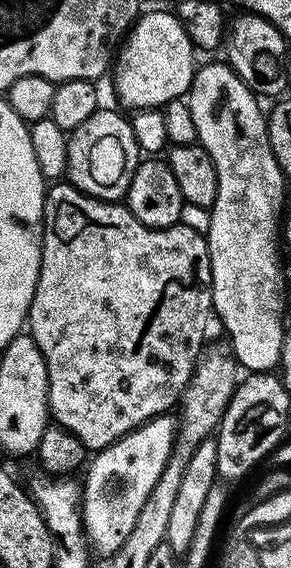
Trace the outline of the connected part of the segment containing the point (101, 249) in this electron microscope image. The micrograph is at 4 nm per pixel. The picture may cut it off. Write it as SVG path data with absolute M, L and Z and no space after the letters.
M56 184L56 185L53 185L53 186L56 186L56 187L54 187L54 188L53 188L53 190L52 190L52 187L51 187L51 189L49 189L49 190L48 190L48 191L47 191L47 194L46 194L46 197L45 197L45 199L44 199L44 217L45 217L45 220L44 220L44 232L43 232L43 235L42 235L42 245L41 245L41 248L40 248L40 279L39 279L39 280L38 280L38 284L37 284L37 285L36 285L36 291L35 291L35 292L34 292L34 296L33 296L33 297L32 297L32 303L31 303L31 304L30 304L30 308L29 308L29 309L28 309L28 316L27 316L27 319L26 319L26 326L27 326L27 329L28 329L28 330L29 330L29 331L30 331L30 336L31 336L31 337L32 337L32 339L34 339L34 340L35 340L35 342L36 342L36 343L37 343L37 344L38 344L38 348L39 348L39 349L40 349L40 350L41 350L41 351L42 351L42 352L43 352L43 354L44 354L44 358L45 358L45 360L47 360L47 361L48 361L48 408L49 408L49 411L50 411L50 414L51 414L51 417L52 417L52 418L53 418L53 419L55 419L55 421L56 421L56 422L57 422L57 423L59 423L59 425L61 425L61 426L63 426L63 427L64 427L64 429L65 429L65 430L68 430L68 431L69 431L69 432L71 432L71 434L74 434L74 435L76 435L76 437L77 437L77 438L79 438L79 439L80 439L80 441L81 441L81 442L83 442L83 443L84 443L84 445L85 445L85 447L87 447L87 449L88 449L88 450L89 450L89 451L92 451L92 452L97 452L97 451L101 451L101 450L102 450L102 449L103 449L103 448L104 448L104 447L105 447L105 446L108 446L108 445L109 445L109 444L111 444L111 443L112 443L112 442L114 442L114 441L116 441L116 439L118 439L118 438L123 438L123 437L124 437L124 435L125 435L125 434L129 434L129 433L130 433L130 431L132 431L132 430L135 430L135 429L136 429L136 427L138 427L138 426L142 426L142 425L144 425L144 423L145 423L145 422L147 422L147 421L148 421L148 419L149 419L149 418L154 418L154 417L156 417L156 415L158 415L158 414L162 414L162 413L165 413L165 412L168 412L168 411L171 411L171 410L172 410L172 409L173 409L173 408L172 408L172 407L171 407L171 406L172 406L172 405L174 405L174 404L175 404L175 402L176 402L176 405L177 405L177 402L178 402L178 399L179 399L179 398L180 398L180 397L181 397L181 394L182 394L182 391L183 391L183 389L184 389L184 387L185 387L185 386L187 386L187 385L188 385L188 379L189 379L189 378L191 378L191 376L192 376L192 371L193 371L193 369L194 369L194 367L195 367L195 365L196 365L196 363L197 363L197 361L198 361L198 355L199 355L199 354L200 354L200 353L201 353L201 350L200 350L200 345L202 345L202 344L203 344L203 342L204 342L204 329L206 329L206 328L207 328L207 326L208 326L208 314L209 314L209 315L211 315L211 314L212 314L212 313L213 313L213 309L212 309L212 265L211 265L211 264L210 264L210 256L209 256L209 255L208 255L208 240L207 240L207 237L205 237L205 235L204 235L204 234L203 234L203 233L200 233L200 232L198 232L198 231L196 231L196 230L195 230L195 229L194 229L194 228L192 228L192 227L188 227L188 226L184 226L184 225L181 225L181 224L177 224L177 225L175 225L175 226L165 226L165 227L163 227L163 228L153 228L153 227L150 227L150 226L143 226L143 224L142 224L142 223L141 223L141 222L139 222L139 221L138 221L138 220L137 220L137 218L135 218L135 216L133 216L133 215L132 215L132 213L131 213L131 212L129 212L129 210L128 210L128 207L127 207L127 205L124 205L124 204L117 204L117 203L114 203L114 202L106 202L106 201L104 201L104 199L102 199L102 198L94 198L94 197L91 197L91 196L89 196L89 195L88 195L88 194L87 194L87 193L85 193L85 191L84 191L84 194L85 194L85 195L84 195L84 194L83 194L83 192L82 192L82 191L80 191L80 190L75 190L75 188L74 188L74 187L72 187L72 186L58 186L58 185L62 185L62 184Z

